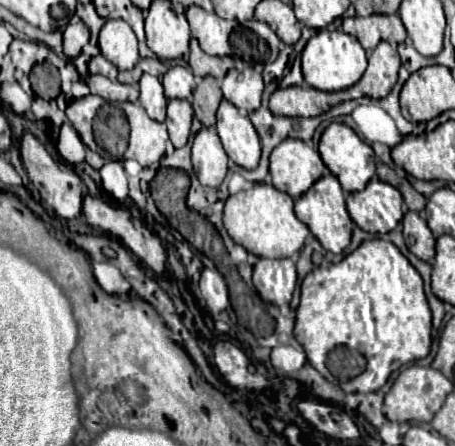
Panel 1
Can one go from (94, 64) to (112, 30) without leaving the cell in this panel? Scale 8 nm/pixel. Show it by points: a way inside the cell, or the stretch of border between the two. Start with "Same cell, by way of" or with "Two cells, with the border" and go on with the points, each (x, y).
Two cells, with the border (101, 54), (105, 56), (105, 59), (108, 59), (111, 63), (113, 63), (113, 65), (115, 65), (115, 67), (117, 67), (118, 72)

